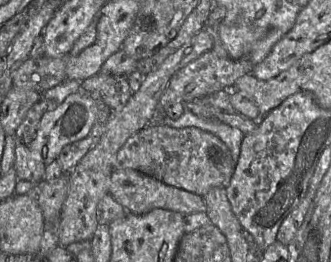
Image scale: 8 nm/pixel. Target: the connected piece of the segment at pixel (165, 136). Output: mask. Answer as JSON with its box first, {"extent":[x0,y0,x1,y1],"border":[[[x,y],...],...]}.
{"extent":[114,124,236,196],"border":[[[148,124],[132,135],[118,151],[114,170],[134,169],[167,185],[204,196],[212,188],[227,187],[236,162],[226,144],[212,133],[196,127]]]}

